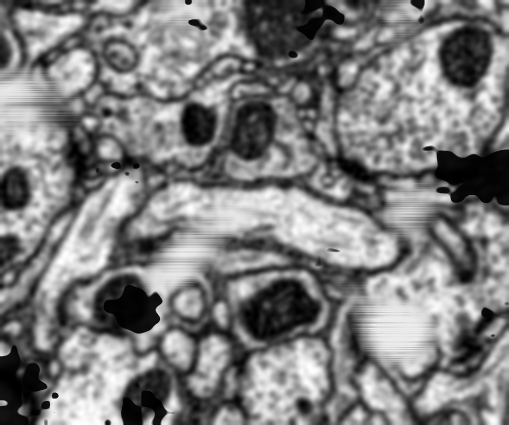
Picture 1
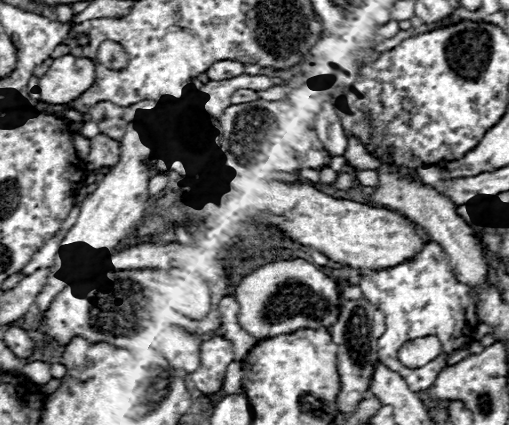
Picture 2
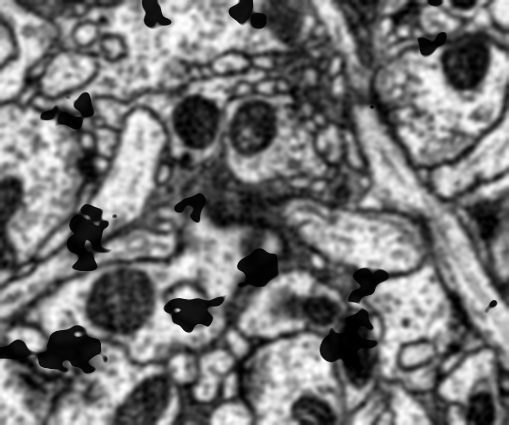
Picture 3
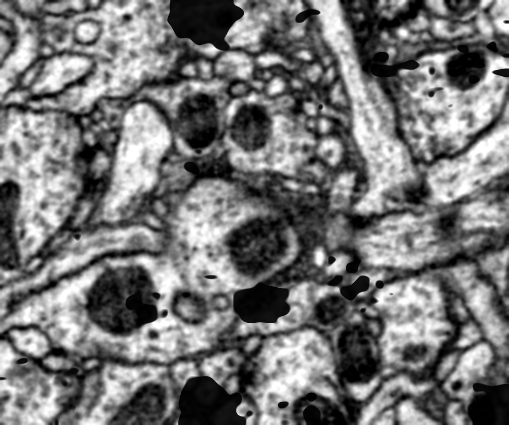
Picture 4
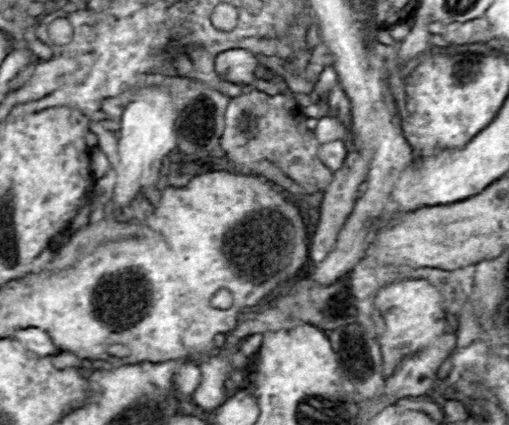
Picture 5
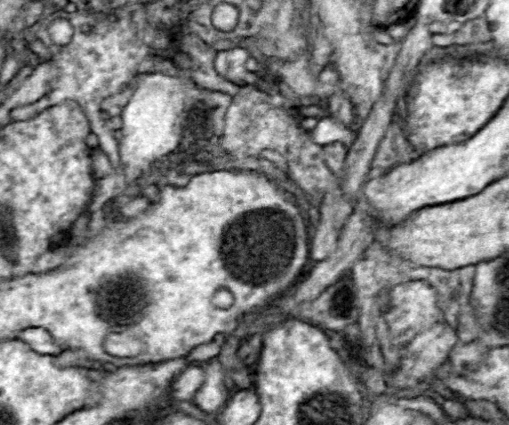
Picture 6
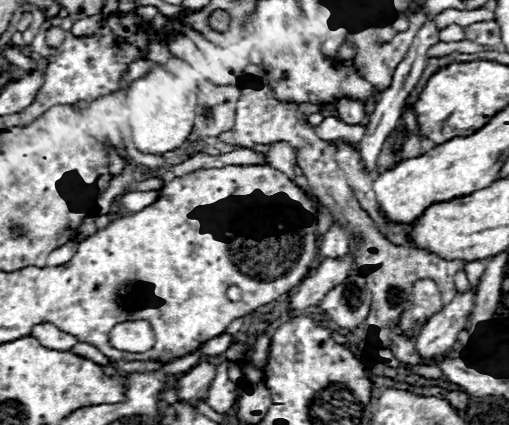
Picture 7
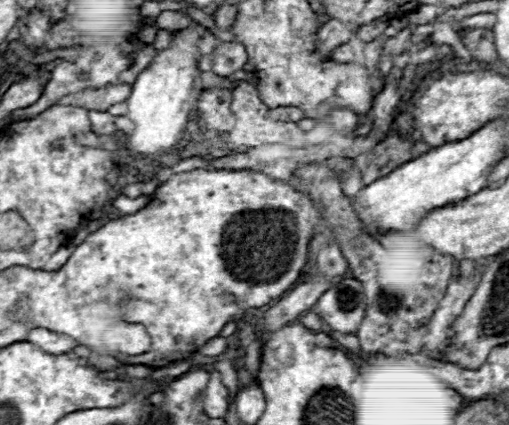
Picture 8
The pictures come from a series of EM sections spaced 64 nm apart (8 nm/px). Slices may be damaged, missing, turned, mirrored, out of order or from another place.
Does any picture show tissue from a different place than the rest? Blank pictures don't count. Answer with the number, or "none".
none

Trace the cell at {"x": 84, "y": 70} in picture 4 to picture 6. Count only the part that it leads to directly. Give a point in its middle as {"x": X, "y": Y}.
{"x": 40, "y": 83}

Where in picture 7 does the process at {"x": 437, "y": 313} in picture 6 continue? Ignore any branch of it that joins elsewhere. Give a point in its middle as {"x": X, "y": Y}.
{"x": 427, "y": 299}

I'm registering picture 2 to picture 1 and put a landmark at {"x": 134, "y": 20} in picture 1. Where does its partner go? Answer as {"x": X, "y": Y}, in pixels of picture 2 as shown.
{"x": 131, "y": 26}

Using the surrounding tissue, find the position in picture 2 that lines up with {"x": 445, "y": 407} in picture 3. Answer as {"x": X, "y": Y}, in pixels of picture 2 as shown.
{"x": 448, "y": 401}

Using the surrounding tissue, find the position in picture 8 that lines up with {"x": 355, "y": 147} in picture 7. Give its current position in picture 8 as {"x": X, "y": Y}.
{"x": 347, "y": 151}

